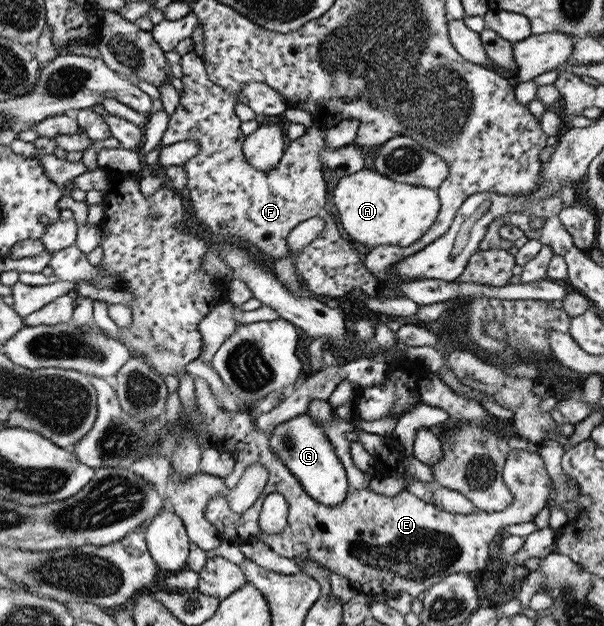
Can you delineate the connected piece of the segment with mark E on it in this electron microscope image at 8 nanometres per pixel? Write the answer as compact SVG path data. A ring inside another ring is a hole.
M195 377L193 380L193 389L194 389L194 402L199 409L199 421L203 423L202 429L208 433L208 439L210 440L210 445L214 446L215 449L222 449L227 454L235 459L235 465L233 465L233 469L231 469L231 473L226 477L223 477L225 487L231 489L235 486L235 483L238 481L238 478L241 476L243 469L250 465L251 463L259 463L265 467L265 470L268 474L267 484L264 485L264 489L262 493L259 495L259 498L252 504L252 507L249 507L243 514L235 514L229 510L229 506L226 505L226 501L224 499L224 495L215 495L209 499L209 502L205 505L203 509L203 516L205 520L209 522L214 528L215 531L219 534L219 537L224 541L225 539L231 539L233 541L237 541L240 545L242 544L252 544L252 543L264 543L265 547L269 547L269 551L276 552L277 555L285 556L285 559L292 559L295 560L297 564L305 564L306 560L309 559L308 563L315 563L319 565L319 567L327 568L329 572L335 573L340 577L345 577L347 581L349 581L355 588L356 592L362 592L365 595L369 595L372 597L375 596L389 596L391 594L399 593L399 591L405 591L411 595L411 597L416 597L419 595L421 591L425 591L429 589L432 585L437 584L442 578L445 578L447 575L454 575L455 573L467 573L468 575L477 575L478 571L481 571L483 566L485 566L485 561L487 561L489 555L489 542L496 539L499 535L502 535L502 528L505 525L513 525L514 523L529 523L529 521L533 521L533 517L539 512L539 510L543 509L546 505L547 496L549 494L549 488L554 483L550 480L550 478L546 475L544 471L544 466L540 461L540 458L536 455L536 453L529 454L528 451L525 450L511 450L510 453L507 455L503 470L502 470L502 480L505 483L505 487L508 487L508 491L514 496L513 502L501 512L496 513L484 513L475 511L471 516L463 516L463 515L454 515L449 514L445 511L440 511L435 508L430 503L425 503L421 499L418 499L415 495L405 491L395 495L394 497L384 497L381 495L377 495L377 493L372 493L369 489L361 489L361 490L353 490L349 487L347 498L335 508L327 508L321 506L317 501L309 498L309 495L304 493L304 490L301 487L301 484L297 482L297 479L285 468L285 465L273 454L273 450L269 448L268 440L270 437L270 432L263 432L260 431L254 424L254 420L250 417L250 415L244 411L235 411L235 413L231 411L227 411L222 407L218 407L215 404L215 397L211 394L211 390L209 390L209 386L207 382L202 378ZM271 493L277 493L284 498L284 501L287 503L288 506L288 513L287 518L285 518L285 526L281 527L281 530L277 531L277 534L263 534L261 530L257 527L258 515L257 512L261 508L263 499L270 495Z

